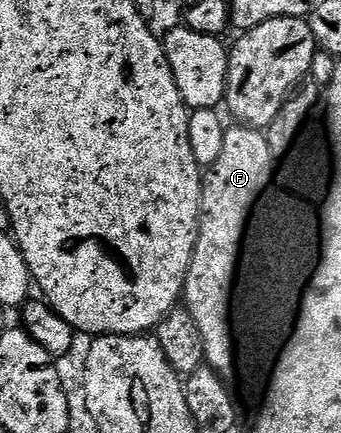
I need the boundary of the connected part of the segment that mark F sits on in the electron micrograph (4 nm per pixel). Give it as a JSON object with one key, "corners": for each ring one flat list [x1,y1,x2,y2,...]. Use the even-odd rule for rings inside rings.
{"corners":[[236,123,233,126,226,128,222,151,218,159,207,166,202,177,198,239,182,294,183,308,194,315,194,323,198,323,198,331,202,334,204,360,221,375,231,374,234,369,234,286,244,230,248,228,252,210,274,180,274,158,267,136,246,125]]}

